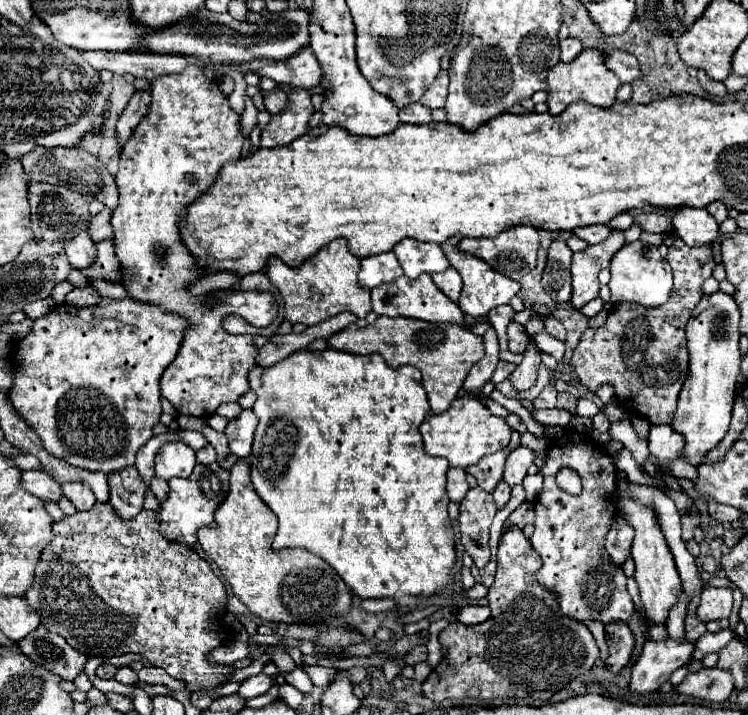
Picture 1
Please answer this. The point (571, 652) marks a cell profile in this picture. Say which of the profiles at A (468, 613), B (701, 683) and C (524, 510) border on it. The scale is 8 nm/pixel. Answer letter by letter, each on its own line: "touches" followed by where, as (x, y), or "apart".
A: touches (487, 617)
B: apart
C: touches (514, 526)

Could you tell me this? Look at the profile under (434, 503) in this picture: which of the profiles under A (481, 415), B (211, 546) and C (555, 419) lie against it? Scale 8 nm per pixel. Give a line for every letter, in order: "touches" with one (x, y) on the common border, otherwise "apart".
A: touches (423, 443)
B: touches (292, 547)
C: apart

